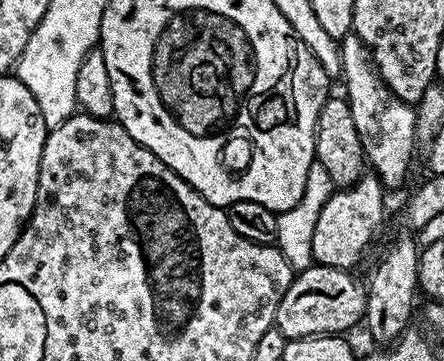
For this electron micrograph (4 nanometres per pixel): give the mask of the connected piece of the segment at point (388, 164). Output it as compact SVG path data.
M349 34L339 41L340 66L342 69L342 81L348 87L346 99L350 106L350 114L354 114L354 127L358 129L358 138L362 138L362 150L367 167L380 179L385 189L400 188L408 180L408 171L412 168L412 159L416 156L418 145L416 143L416 110L413 105L402 102L380 80L380 75L372 67L372 59L368 57L368 51L355 34Z

